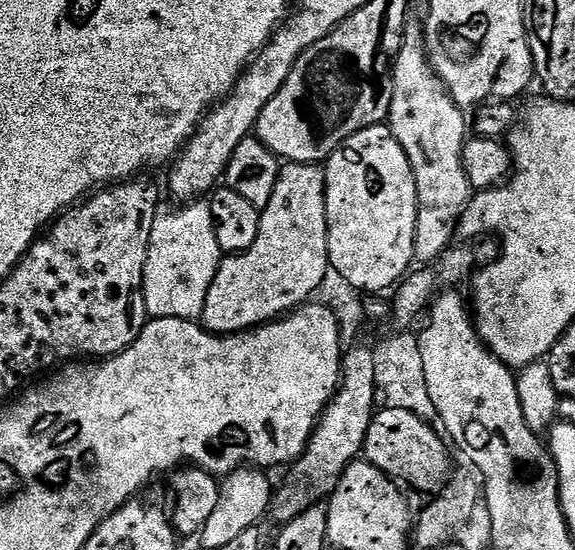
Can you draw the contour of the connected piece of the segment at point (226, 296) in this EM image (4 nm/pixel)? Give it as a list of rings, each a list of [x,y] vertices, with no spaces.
[[[288,163],[281,168],[278,175],[278,183],[274,183],[274,195],[270,195],[270,203],[266,203],[266,207],[260,214],[260,226],[258,227],[258,239],[254,239],[254,243],[246,251],[241,253],[233,253],[225,256],[221,260],[218,271],[214,275],[214,283],[210,283],[210,291],[206,291],[206,307],[202,307],[202,315],[199,320],[205,329],[211,330],[212,333],[221,335],[226,333],[239,333],[245,329],[253,328],[270,321],[275,321],[289,313],[293,309],[299,308],[309,300],[311,293],[315,294],[323,283],[323,276],[329,267],[328,263],[328,216],[326,215],[326,195],[324,194],[324,174],[325,170],[319,164],[301,164]]]

